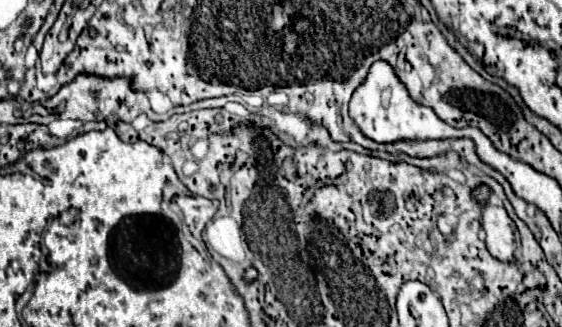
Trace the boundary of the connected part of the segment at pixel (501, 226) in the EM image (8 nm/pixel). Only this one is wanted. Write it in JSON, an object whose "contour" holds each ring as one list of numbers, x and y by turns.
{"contour":[[481,186,473,192,473,196,483,204,483,230,485,230,485,244,493,258,501,262,513,262,515,250,521,248,519,232,513,220,507,216,503,206,489,204,489,188]]}

